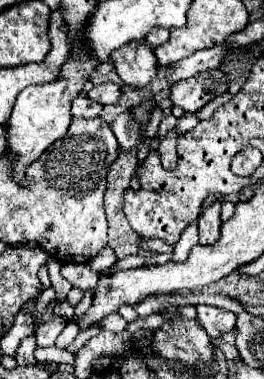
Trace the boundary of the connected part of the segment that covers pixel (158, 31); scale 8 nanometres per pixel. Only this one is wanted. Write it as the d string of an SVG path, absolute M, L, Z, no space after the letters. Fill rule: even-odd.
M154 28L150 33L148 33L148 37L146 37L146 43L150 43L150 45L161 45L165 43L169 39L169 30L165 28Z

